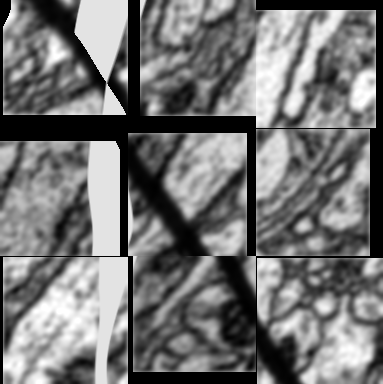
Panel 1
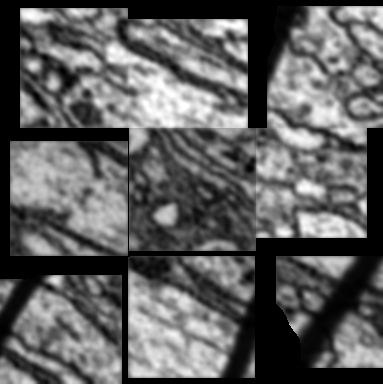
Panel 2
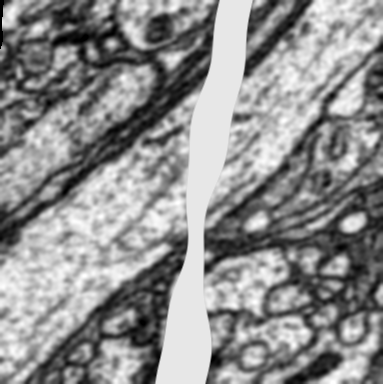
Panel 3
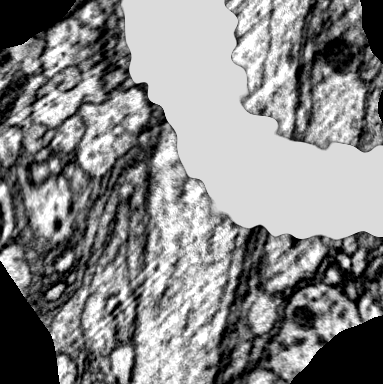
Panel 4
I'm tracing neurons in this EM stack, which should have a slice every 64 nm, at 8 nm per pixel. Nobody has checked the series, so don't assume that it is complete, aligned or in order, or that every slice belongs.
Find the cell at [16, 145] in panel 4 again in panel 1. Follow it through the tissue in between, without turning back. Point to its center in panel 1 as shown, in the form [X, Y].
[368, 305]

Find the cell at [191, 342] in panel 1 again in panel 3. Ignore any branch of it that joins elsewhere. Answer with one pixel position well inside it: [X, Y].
[82, 354]

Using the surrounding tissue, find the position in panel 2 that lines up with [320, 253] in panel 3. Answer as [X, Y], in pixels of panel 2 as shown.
[165, 173]

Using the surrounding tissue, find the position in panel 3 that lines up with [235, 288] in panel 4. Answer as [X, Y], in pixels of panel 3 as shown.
[193, 83]

